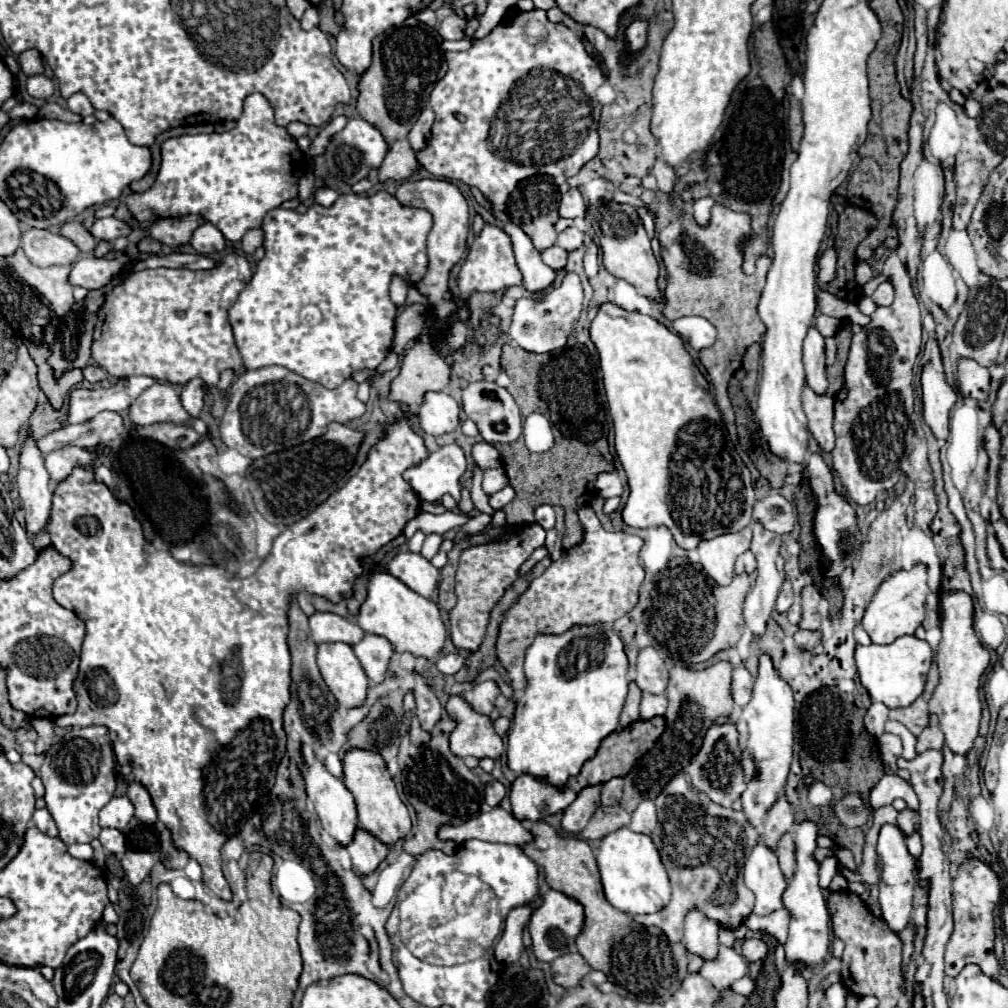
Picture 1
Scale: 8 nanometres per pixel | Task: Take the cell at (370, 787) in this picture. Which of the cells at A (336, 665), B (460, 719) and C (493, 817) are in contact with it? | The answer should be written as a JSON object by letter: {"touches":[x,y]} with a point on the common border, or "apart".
{"A":"apart","B":"apart","C":"apart"}

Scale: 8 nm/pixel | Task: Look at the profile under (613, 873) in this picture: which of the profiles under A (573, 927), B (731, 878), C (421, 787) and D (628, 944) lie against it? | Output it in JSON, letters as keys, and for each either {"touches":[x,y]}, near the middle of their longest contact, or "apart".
{"A":"apart","B":{"touches":[668,877]},"C":"apart","D":{"touches":[604,892]}}

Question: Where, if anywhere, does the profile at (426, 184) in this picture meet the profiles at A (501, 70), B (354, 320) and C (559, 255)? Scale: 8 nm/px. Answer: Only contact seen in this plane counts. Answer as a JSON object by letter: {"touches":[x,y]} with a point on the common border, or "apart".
{"A":{"touches":[444,178]},"B":{"touches":[427,235]},"C":"apart"}

